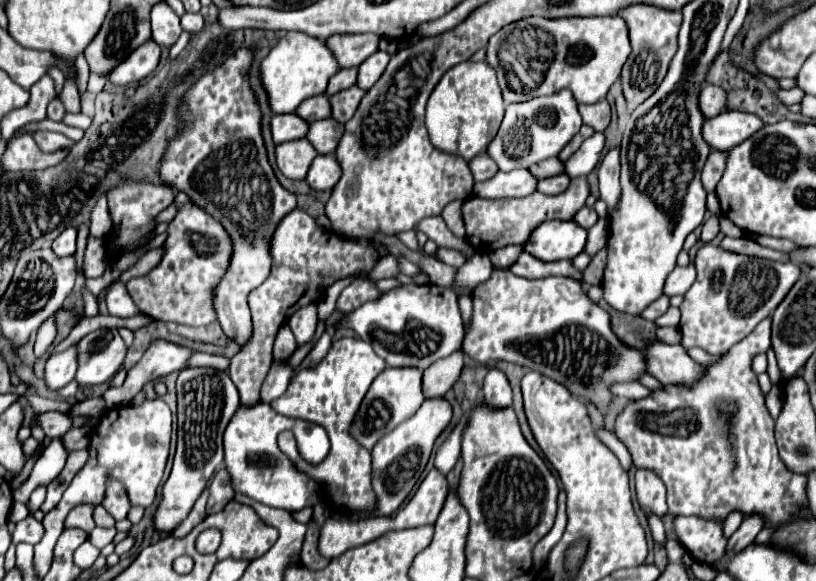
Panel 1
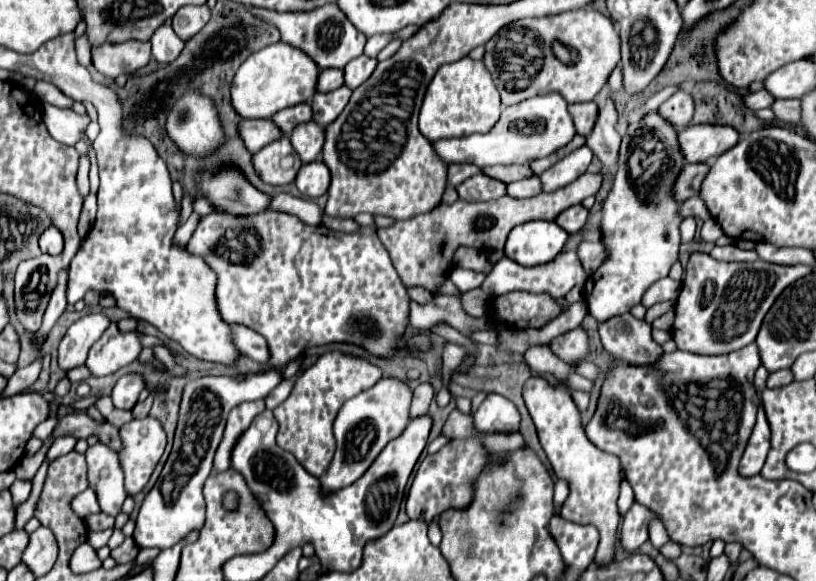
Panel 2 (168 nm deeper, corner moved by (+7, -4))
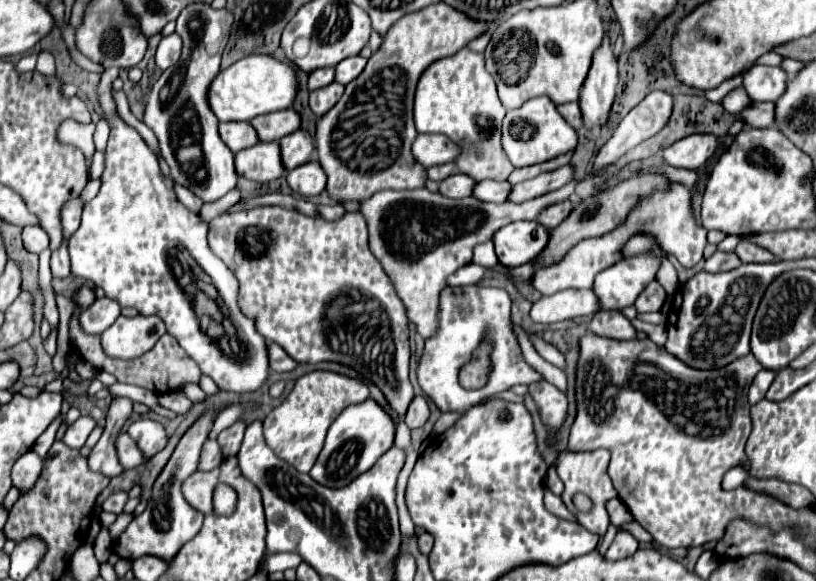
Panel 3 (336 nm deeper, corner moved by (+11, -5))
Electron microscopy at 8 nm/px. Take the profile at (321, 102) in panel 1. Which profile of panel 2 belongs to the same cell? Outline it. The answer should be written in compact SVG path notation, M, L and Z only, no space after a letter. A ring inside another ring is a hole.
M307 102L285 108L285 110L281 110L273 116L273 122L281 128L281 132L285 136L289 136L297 124L303 124L303 122L309 122L309 120L311 120L311 106Z

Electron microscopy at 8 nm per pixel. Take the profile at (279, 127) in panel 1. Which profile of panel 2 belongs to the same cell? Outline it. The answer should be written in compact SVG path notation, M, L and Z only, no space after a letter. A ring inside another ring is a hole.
M243 120L239 124L239 134L247 150L253 154L281 138L281 130L277 130L277 124L273 124L273 120Z

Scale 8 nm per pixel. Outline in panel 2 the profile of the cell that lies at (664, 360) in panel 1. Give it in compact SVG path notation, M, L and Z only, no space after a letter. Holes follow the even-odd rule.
M631 314L613 316L599 326L601 342L619 362L631 366L653 366L661 360L663 348L651 338L651 324Z

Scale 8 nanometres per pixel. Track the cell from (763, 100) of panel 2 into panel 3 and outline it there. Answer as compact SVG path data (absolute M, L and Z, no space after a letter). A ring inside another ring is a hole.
M743 87L733 89L733 91L727 93L727 95L723 97L723 101L721 101L721 105L725 107L725 111L729 111L729 113L733 113L733 115L741 113L741 109L745 109L749 103L751 103L751 99L747 97L747 93L745 93Z

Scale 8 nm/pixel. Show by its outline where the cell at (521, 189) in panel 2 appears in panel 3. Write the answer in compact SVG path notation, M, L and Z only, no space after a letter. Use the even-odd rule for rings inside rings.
M479 181L473 187L473 197L477 197L479 201L491 201L491 203L501 203L507 199L511 185L507 181Z

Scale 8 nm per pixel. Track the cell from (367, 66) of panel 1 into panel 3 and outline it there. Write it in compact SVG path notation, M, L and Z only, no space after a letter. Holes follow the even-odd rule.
M355 55L355 57L349 57L349 59L343 59L337 67L335 67L335 81L341 83L341 85L347 85L349 81L353 81L355 77L359 77L359 73L363 71L367 59Z

